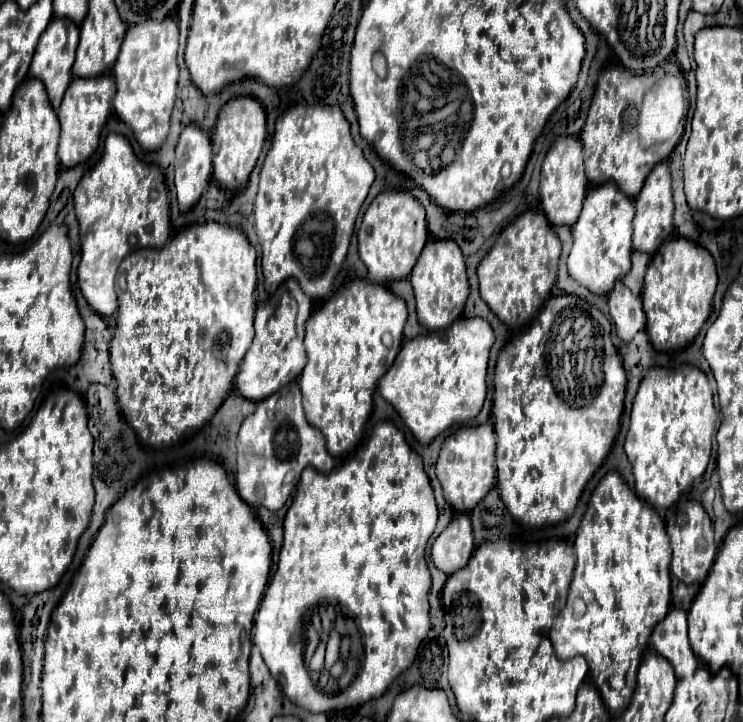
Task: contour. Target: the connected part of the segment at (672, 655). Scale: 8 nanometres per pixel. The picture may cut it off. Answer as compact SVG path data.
M675 607L653 629L651 649L673 665L677 679L691 677L699 667L699 659L691 651L687 639L687 615Z

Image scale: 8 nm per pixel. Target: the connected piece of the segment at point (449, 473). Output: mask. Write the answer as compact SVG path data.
M479 425L479 427L465 427L453 433L439 453L435 473L443 489L445 501L457 513L471 513L475 505L489 493L495 485L495 433L493 427Z

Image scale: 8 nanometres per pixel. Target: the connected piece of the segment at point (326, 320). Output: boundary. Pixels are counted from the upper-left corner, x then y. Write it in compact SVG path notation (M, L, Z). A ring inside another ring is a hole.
M359 279L335 293L309 317L305 333L307 365L299 377L303 409L307 421L323 433L327 451L335 459L353 453L359 447L373 407L377 381L401 349L405 321L407 307L403 299L381 285L369 285ZM385 331L393 333L391 349L381 341Z

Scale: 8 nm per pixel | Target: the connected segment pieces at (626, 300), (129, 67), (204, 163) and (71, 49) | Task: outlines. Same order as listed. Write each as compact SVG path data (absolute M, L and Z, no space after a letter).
M621 281L615 283L609 293L609 311L615 321L615 329L619 339L629 343L641 329L645 329L645 311L641 307L641 299L635 297Z
M167 17L163 23L139 23L127 29L121 53L113 65L113 77L117 83L117 95L113 109L117 117L131 127L137 143L143 151L157 151L169 133L171 109L177 95L177 49L179 49L179 25Z
M187 125L177 143L175 155L175 187L179 211L189 211L211 183L211 141L197 125Z
M53 19L51 27L47 27L47 31L43 33L43 39L39 41L39 51L35 51L35 59L31 61L29 75L33 79L43 81L43 85L47 89L47 95L49 95L49 101L51 101L55 111L59 109L63 93L73 79L71 67L73 67L73 61L75 61L77 43L79 43L79 27L69 19Z

